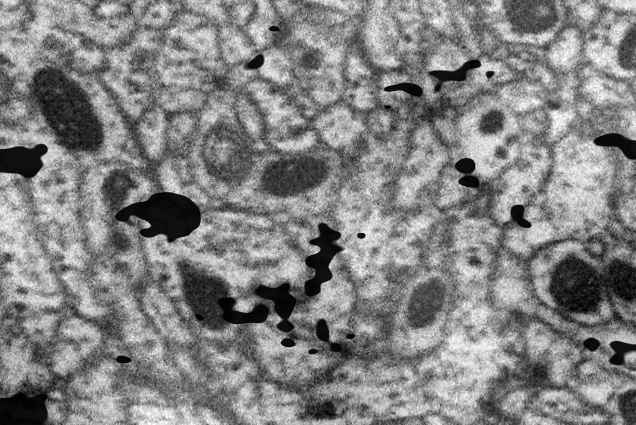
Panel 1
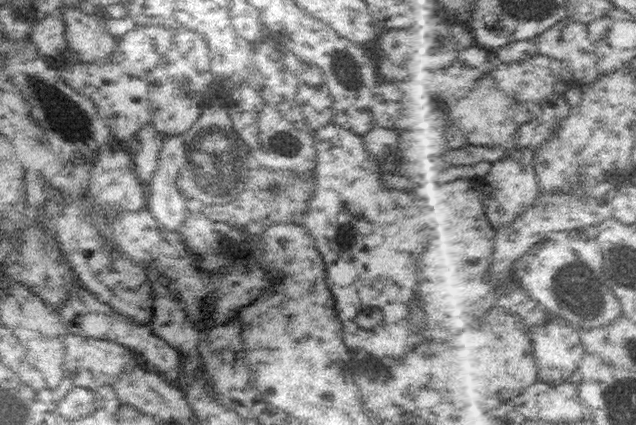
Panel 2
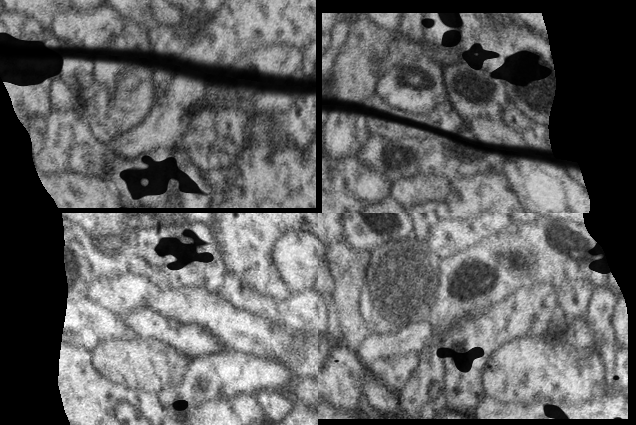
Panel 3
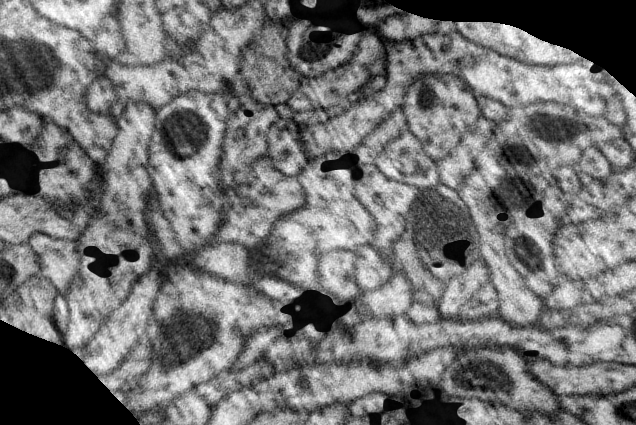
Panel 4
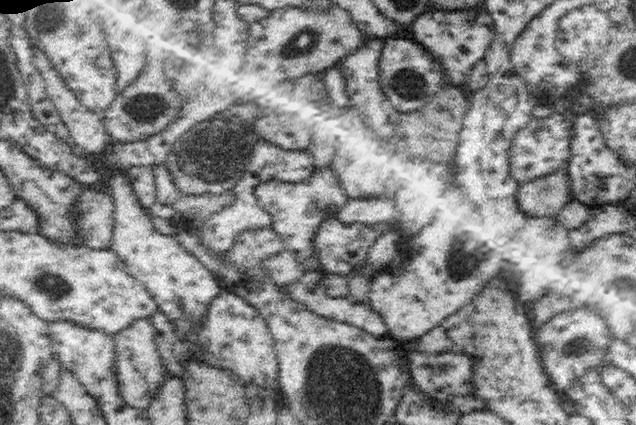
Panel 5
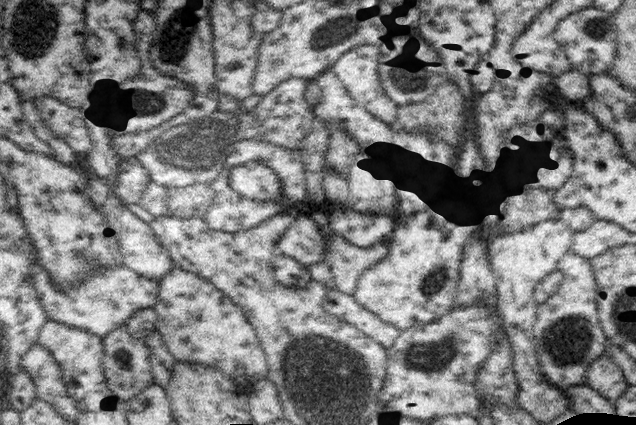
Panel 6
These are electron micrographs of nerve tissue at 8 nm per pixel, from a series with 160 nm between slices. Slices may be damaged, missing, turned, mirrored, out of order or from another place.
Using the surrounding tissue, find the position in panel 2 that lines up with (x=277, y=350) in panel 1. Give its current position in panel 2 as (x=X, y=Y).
(x=271, y=360)

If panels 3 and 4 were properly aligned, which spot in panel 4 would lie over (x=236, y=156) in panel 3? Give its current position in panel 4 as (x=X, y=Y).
(x=236, y=225)

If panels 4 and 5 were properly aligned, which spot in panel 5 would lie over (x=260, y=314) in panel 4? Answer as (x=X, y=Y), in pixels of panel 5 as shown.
(x=304, y=336)

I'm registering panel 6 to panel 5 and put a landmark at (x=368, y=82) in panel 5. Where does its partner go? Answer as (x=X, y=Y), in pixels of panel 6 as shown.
(x=378, y=78)

